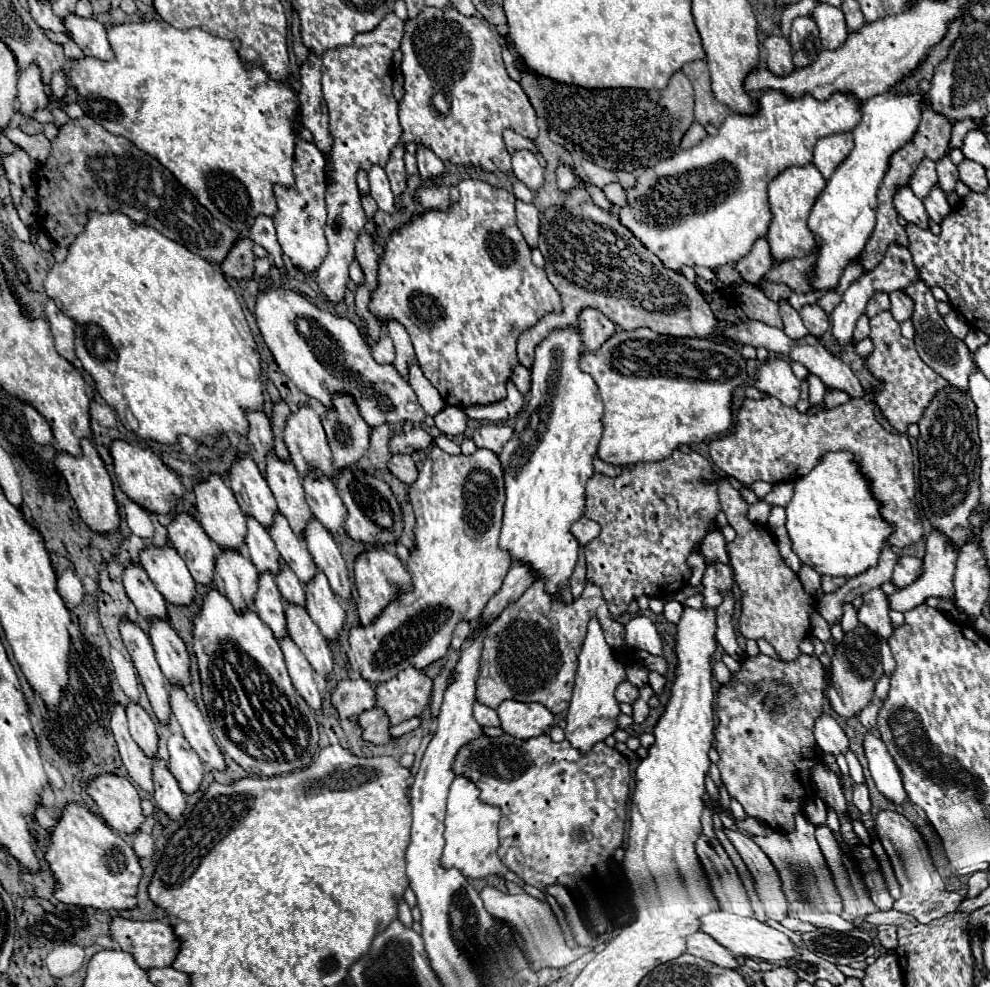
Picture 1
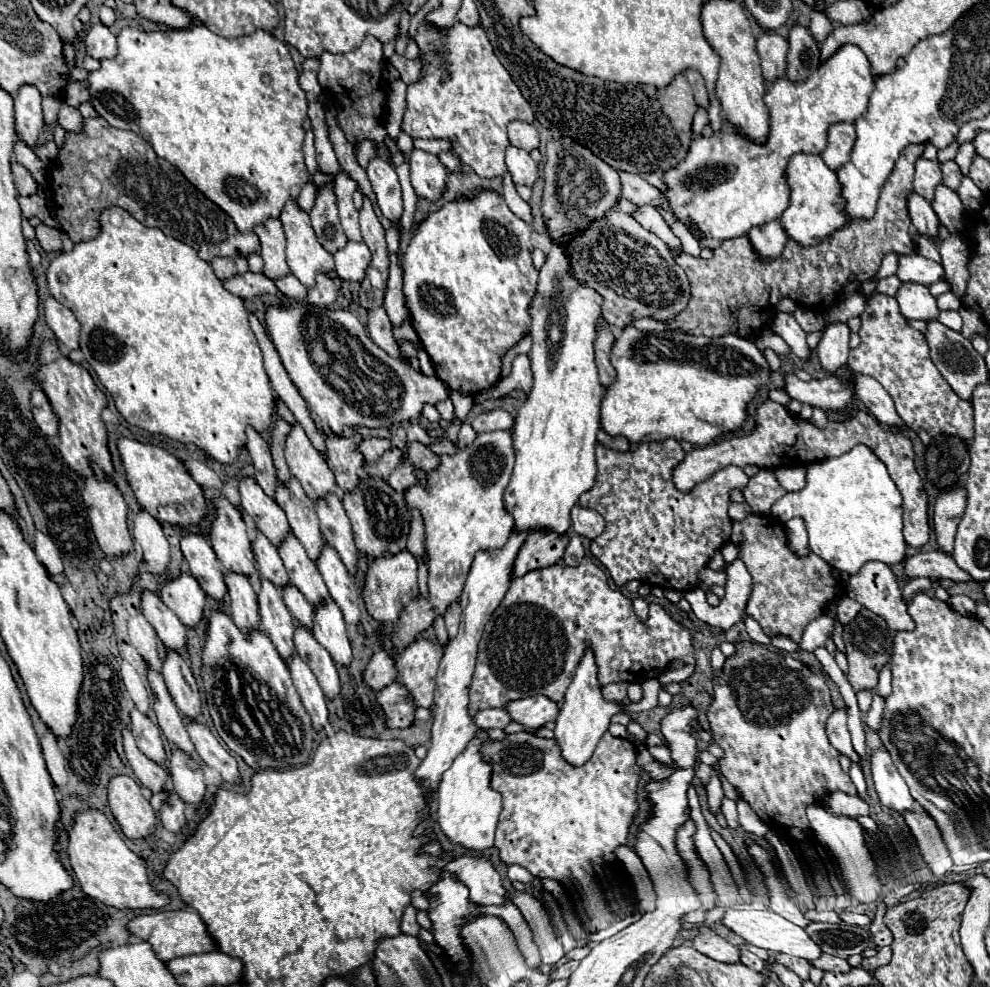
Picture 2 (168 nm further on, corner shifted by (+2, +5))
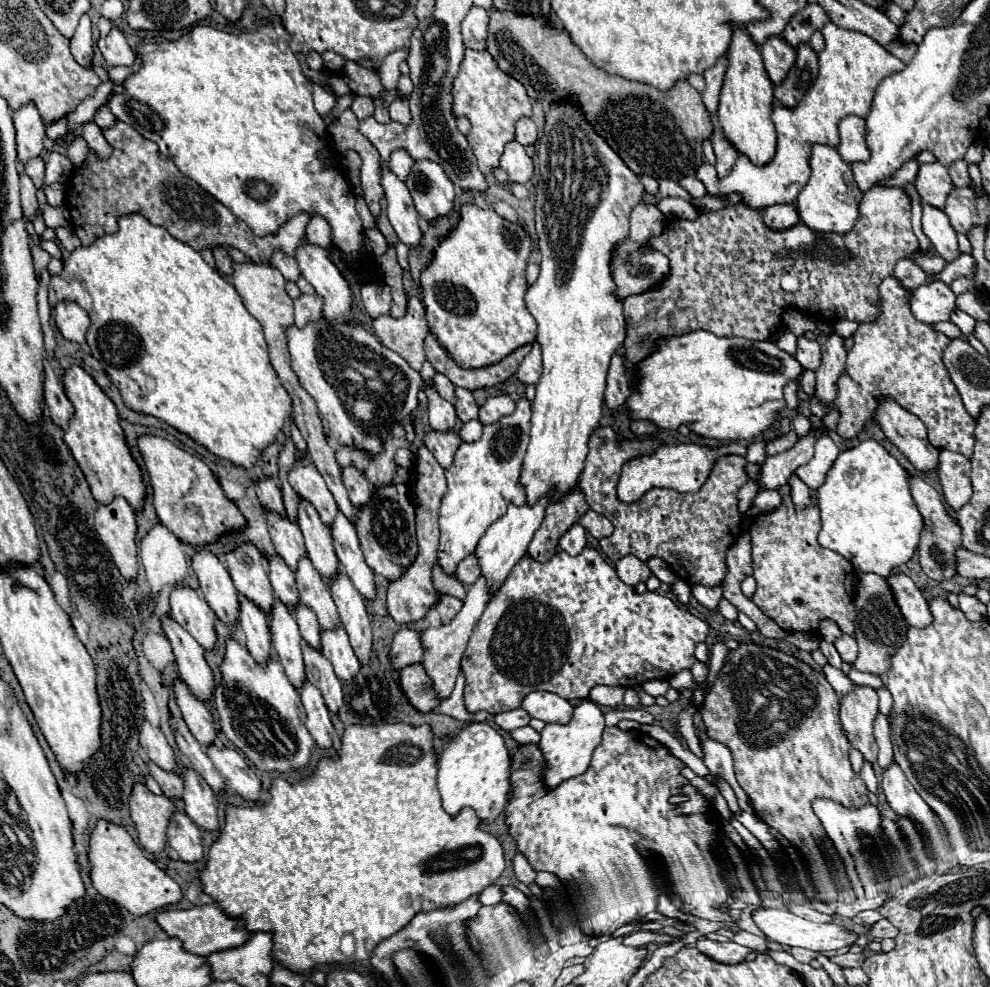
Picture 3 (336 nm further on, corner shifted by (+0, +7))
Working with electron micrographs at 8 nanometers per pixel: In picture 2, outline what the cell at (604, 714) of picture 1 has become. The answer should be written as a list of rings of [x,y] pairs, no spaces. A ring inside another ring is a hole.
[[[586,652],[574,678],[572,684],[566,690],[566,700],[560,708],[560,714],[556,718],[556,726],[554,726],[554,740],[560,746],[560,754],[562,758],[570,764],[570,766],[582,766],[584,762],[590,760],[598,740],[602,738],[602,734],[608,730],[610,726],[610,718],[624,710],[626,706],[622,704],[612,704],[606,702],[600,694],[600,684],[598,684],[598,668],[594,662],[594,654]]]

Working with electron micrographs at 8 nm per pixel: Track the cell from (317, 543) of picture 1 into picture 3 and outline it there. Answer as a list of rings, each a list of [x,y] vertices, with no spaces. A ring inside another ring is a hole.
[[[338,572],[332,578],[330,592],[338,606],[340,622],[344,624],[344,630],[350,636],[350,644],[358,660],[368,662],[370,648],[372,648],[372,632],[370,632],[370,618],[362,594],[354,588],[354,584],[344,572]]]

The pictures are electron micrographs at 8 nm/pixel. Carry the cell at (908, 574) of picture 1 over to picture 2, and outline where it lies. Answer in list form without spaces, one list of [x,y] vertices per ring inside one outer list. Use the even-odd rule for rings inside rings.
[[[932,550],[932,552],[920,552],[914,554],[910,558],[906,558],[906,574],[910,578],[918,578],[918,576],[926,576],[932,580],[954,580],[954,582],[970,582],[970,574],[966,574],[966,570],[962,570],[952,554],[946,554],[942,550]]]

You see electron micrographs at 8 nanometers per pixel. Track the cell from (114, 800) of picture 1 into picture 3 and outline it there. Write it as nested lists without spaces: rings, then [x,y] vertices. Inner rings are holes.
[[[136,782],[128,806],[142,848],[152,854],[160,852],[166,846],[166,826],[168,816],[176,810],[174,802],[164,794],[152,794],[144,784]]]

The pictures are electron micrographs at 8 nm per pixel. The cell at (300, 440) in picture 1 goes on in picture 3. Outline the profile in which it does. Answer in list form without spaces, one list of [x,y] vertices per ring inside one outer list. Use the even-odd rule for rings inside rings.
[[[302,454],[296,458],[296,464],[288,474],[288,482],[298,492],[298,496],[302,496],[314,504],[322,522],[326,526],[330,526],[338,514],[338,506],[336,506],[336,500],[334,500],[332,492],[328,490],[324,478],[320,476],[320,472],[316,470],[314,462],[308,456]]]

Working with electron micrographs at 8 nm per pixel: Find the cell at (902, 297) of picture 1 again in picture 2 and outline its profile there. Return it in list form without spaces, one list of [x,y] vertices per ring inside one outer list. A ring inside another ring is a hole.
[[[906,282],[896,292],[896,300],[900,304],[900,312],[908,320],[936,320],[938,318],[938,306],[936,298],[930,294],[928,286],[924,284],[912,284]]]

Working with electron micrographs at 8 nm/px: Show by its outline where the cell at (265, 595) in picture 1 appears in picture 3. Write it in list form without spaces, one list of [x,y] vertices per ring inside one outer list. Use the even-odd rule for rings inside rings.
[[[278,598],[272,604],[270,612],[270,632],[272,632],[272,648],[278,660],[282,662],[290,682],[300,688],[300,680],[304,680],[304,662],[302,662],[302,636],[298,632],[298,624],[286,604]]]

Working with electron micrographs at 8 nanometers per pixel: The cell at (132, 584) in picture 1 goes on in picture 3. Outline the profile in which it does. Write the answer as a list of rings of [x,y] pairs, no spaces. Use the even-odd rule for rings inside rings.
[[[162,616],[162,630],[172,644],[180,678],[200,700],[208,700],[214,676],[204,660],[204,648],[172,616]]]

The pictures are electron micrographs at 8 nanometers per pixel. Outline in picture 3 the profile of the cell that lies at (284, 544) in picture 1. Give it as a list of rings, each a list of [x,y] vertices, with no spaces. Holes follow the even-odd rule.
[[[302,556],[298,562],[296,586],[300,590],[300,602],[316,612],[322,628],[334,628],[340,622],[336,604],[330,596],[330,588],[316,572],[308,556]]]

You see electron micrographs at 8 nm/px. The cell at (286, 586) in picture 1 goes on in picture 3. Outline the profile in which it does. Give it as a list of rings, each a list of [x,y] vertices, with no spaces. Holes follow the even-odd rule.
[[[296,604],[294,606],[294,616],[296,616],[296,622],[300,626],[302,638],[312,648],[320,648],[320,624],[318,624],[318,618],[312,612],[312,608],[308,608],[304,604]]]

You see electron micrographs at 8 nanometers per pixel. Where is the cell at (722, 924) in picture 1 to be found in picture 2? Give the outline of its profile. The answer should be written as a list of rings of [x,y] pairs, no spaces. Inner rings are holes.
[[[728,910],[722,918],[722,924],[730,928],[742,940],[756,944],[760,948],[766,948],[770,952],[786,952],[786,954],[806,958],[806,960],[816,960],[822,954],[820,946],[806,934],[804,928],[792,924],[790,920],[782,918],[780,914],[772,910]]]

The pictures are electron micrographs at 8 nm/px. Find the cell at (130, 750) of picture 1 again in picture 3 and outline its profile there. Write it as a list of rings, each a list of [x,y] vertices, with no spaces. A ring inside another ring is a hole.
[[[146,762],[146,768],[150,772],[150,776],[162,786],[162,792],[166,796],[172,796],[172,798],[180,798],[182,796],[182,790],[184,790],[184,782],[180,778],[180,774],[176,772],[166,772],[162,768],[158,768],[154,762]]]

